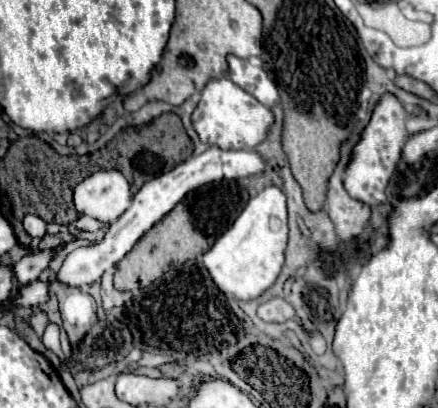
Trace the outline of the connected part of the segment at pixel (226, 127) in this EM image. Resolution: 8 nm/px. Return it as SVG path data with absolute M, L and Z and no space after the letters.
M229 77L213 79L205 85L201 93L201 101L193 111L193 127L199 139L207 145L215 145L221 149L253 149L269 135L273 127L273 113L269 107L257 103L257 99L245 93L239 85L235 85Z

